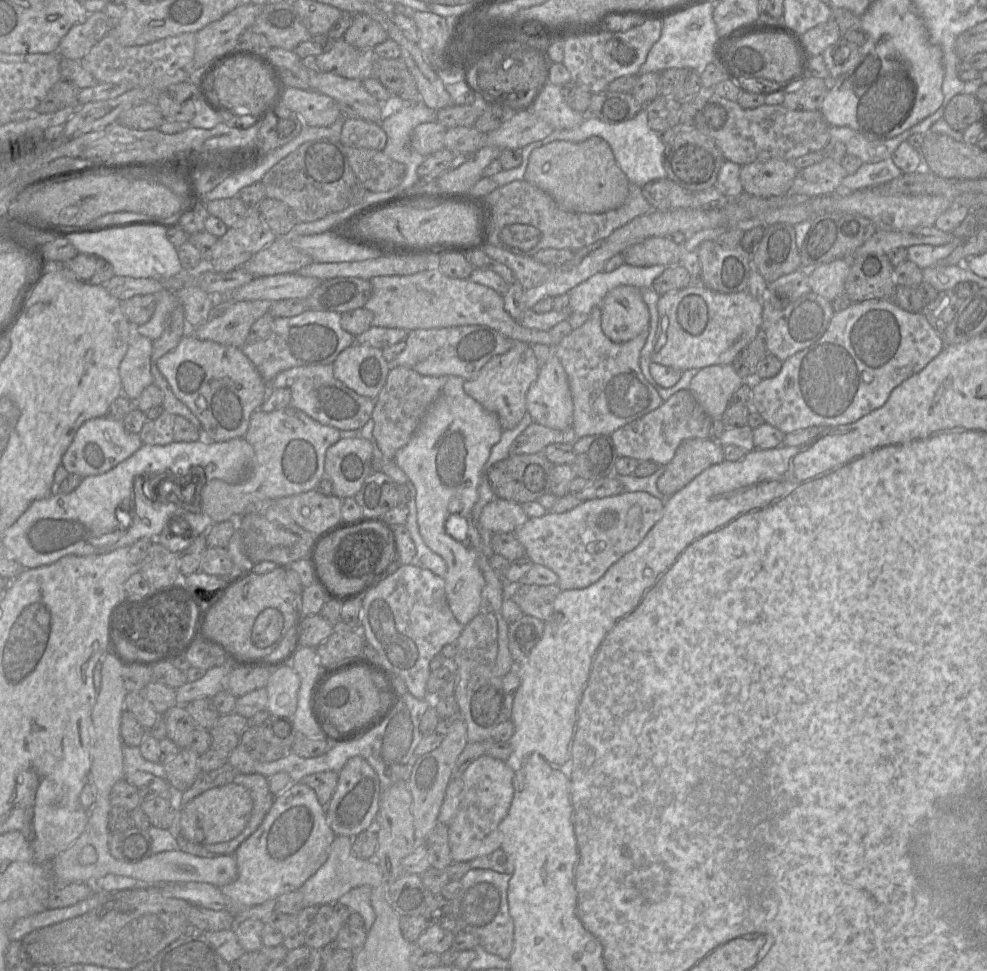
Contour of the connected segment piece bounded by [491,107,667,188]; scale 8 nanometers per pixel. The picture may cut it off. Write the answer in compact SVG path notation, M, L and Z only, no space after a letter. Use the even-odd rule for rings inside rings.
M644 107L634 118L624 122L611 124L591 115L587 115L582 124L576 128L569 130L554 130L544 139L532 142L521 149L522 162L518 167L509 170L502 169L500 172L491 176L491 179L496 182L498 187L512 181L523 180L529 156L535 148L539 148L555 140L582 142L592 136L601 137L609 144L617 164L625 173L630 183L636 184L642 188L646 183L652 180L664 179L667 177L667 173L662 164L662 156L666 144L662 142L657 137L656 132L649 127L647 112Z

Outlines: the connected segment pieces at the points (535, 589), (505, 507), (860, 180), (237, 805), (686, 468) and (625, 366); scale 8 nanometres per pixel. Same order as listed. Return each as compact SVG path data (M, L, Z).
M522 584L514 591L511 599L521 608L524 615L546 621L552 615L554 601L560 592L558 584Z
M494 498L482 509L479 524L491 533L514 532L528 518L520 504Z
M892 158L876 163L863 163L854 174L847 175L842 180L838 192L854 192L884 186L902 174L903 171L895 165Z
M234 782L216 787L178 807L177 833L199 845L228 842L245 829L252 809L253 800L245 787Z
M689 438L678 446L673 459L665 466L664 472L657 481L658 490L670 497L687 486L696 476L712 465L724 461L723 446L717 440L709 438Z
M594 307L579 328L552 347L568 377L573 400L572 428L577 438L611 435L662 405L664 401L640 368L640 354L648 335L649 329L645 329L627 342L613 342L602 331L600 307Z

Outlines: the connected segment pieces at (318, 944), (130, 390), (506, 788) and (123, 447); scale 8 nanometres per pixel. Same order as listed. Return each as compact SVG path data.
M332 904L319 907L313 922L305 931L305 945L314 949L322 949L336 940L343 923L333 910Z
M134 333L119 366L123 395L131 401L136 401L143 390L154 382L151 373L152 352L153 341Z
M484 754L462 774L463 788L456 816L449 826L449 845L453 862L469 862L501 847L499 825L509 812L513 796L513 771L506 761Z
M99 417L84 422L62 457L61 465L81 477L104 474L133 455L143 445L140 435L128 432L122 421Z

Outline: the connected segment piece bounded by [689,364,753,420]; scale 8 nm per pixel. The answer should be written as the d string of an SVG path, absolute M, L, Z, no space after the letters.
M720 364L720 365L711 365L706 368L700 369L697 374L692 378L689 390L693 394L694 398L698 404L703 408L703 410L712 418L712 419L721 419L722 415L726 408L729 406L729 399L731 395L737 391L744 382L753 382L753 381L744 381L734 370L731 364Z

